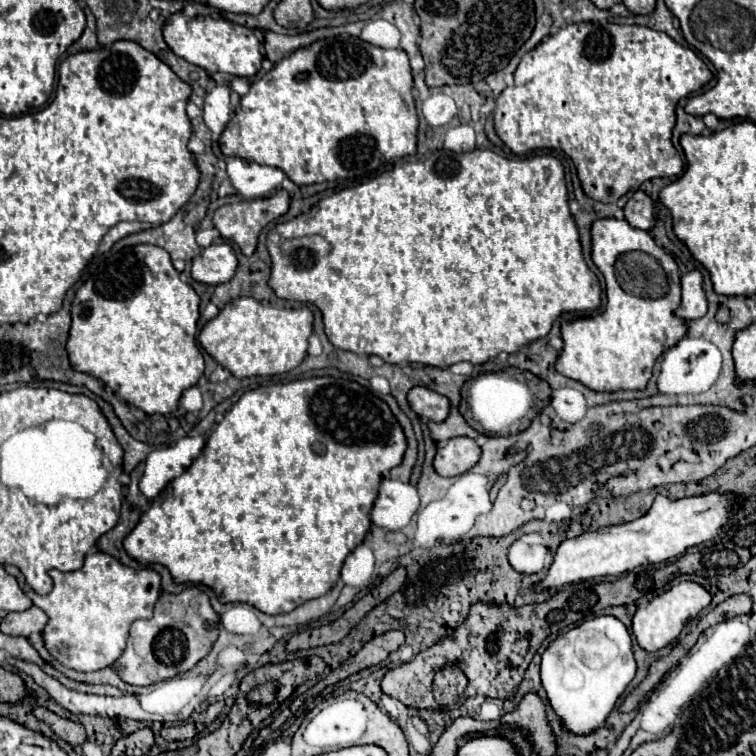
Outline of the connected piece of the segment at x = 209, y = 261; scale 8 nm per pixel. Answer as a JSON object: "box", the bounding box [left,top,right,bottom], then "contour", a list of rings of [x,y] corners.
{"box":[192,244,238,286],"contour":[[[212,244],[192,260],[192,278],[202,284],[218,286],[234,276],[236,264],[238,262],[230,244]]]}

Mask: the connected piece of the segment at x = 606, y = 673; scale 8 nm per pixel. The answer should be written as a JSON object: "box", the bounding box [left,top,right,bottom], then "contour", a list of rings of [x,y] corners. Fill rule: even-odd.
{"box":[542,616,636,734],"contour":[[[596,616],[578,628],[558,636],[542,654],[542,686],[548,702],[574,734],[596,730],[616,706],[618,698],[636,674],[632,636],[614,616]]]}

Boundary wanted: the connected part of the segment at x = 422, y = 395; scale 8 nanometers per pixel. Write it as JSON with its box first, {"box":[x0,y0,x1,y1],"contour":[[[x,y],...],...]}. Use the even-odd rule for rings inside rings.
{"box":[408,386,448,422],"contour":[[[426,386],[410,388],[408,404],[420,418],[428,418],[432,422],[442,422],[448,416],[448,398]]]}

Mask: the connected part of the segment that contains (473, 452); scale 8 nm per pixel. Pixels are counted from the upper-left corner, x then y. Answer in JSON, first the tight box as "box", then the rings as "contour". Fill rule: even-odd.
{"box":[434,438,480,476],"contour":[[[452,438],[438,446],[434,456],[434,470],[440,476],[458,476],[470,470],[480,460],[480,448],[470,438]]]}

